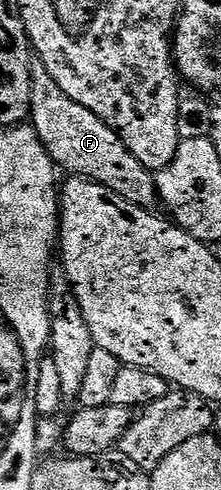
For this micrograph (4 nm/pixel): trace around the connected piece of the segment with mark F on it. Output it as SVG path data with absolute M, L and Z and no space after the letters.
M31 61L30 75L34 83L32 84L29 121L40 136L55 167L59 171L67 170L65 172L67 175L86 178L104 188L112 188L112 192L116 192L116 196L124 196L124 200L145 210L153 211L154 205L157 207L160 202L155 171L140 164L140 160L136 160L136 156L132 156L132 152L126 147L124 140L120 140L120 136L116 136L116 132L112 132L112 128L108 128L108 124L104 124L104 120L100 120L100 116L96 116L88 108L84 108L84 104L76 104L76 100L72 100L72 96L68 96L68 92L64 92L60 88L60 84L56 84L56 80L52 80L52 76L48 76L42 62Z

